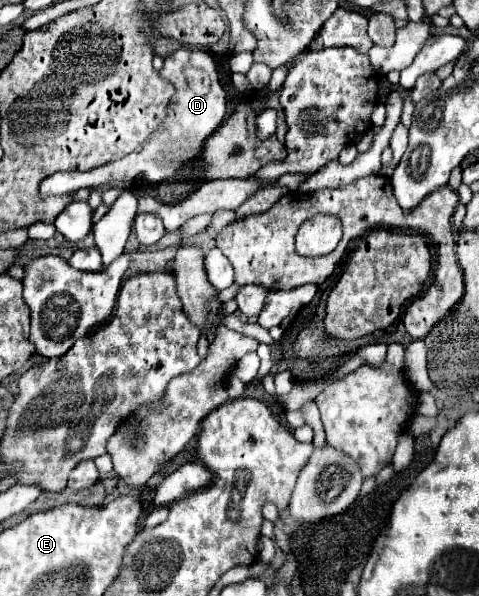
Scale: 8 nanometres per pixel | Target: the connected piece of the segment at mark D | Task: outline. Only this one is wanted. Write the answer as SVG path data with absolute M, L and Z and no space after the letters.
M180 48L164 60L164 68L160 70L160 74L164 78L168 78L176 88L176 94L168 106L168 118L164 120L164 124L156 132L152 132L150 138L142 146L138 146L132 154L128 154L120 160L108 162L90 172L52 174L50 178L46 178L40 184L42 196L68 194L68 192L76 192L78 188L100 186L100 184L108 184L112 180L130 182L138 176L144 176L144 180L150 186L158 186L162 182L168 182L176 174L176 170L180 170L182 166L186 166L188 162L196 160L202 154L202 146L204 146L206 138L210 138L210 134L214 134L214 130L222 124L222 120L226 116L226 106L228 106L228 92L224 90L224 86L220 82L218 62L208 52Z

